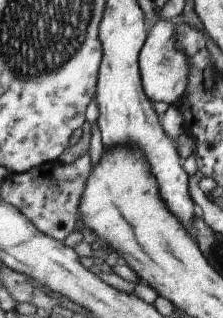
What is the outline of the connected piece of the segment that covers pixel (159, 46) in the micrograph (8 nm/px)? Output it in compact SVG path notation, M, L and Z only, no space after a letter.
M159 20L151 27L147 34L139 57L140 76L145 95L152 101L165 101L169 105L179 103L181 95L187 89L187 77L189 77L189 61L187 57L177 51L177 27L174 21L160 22Z

